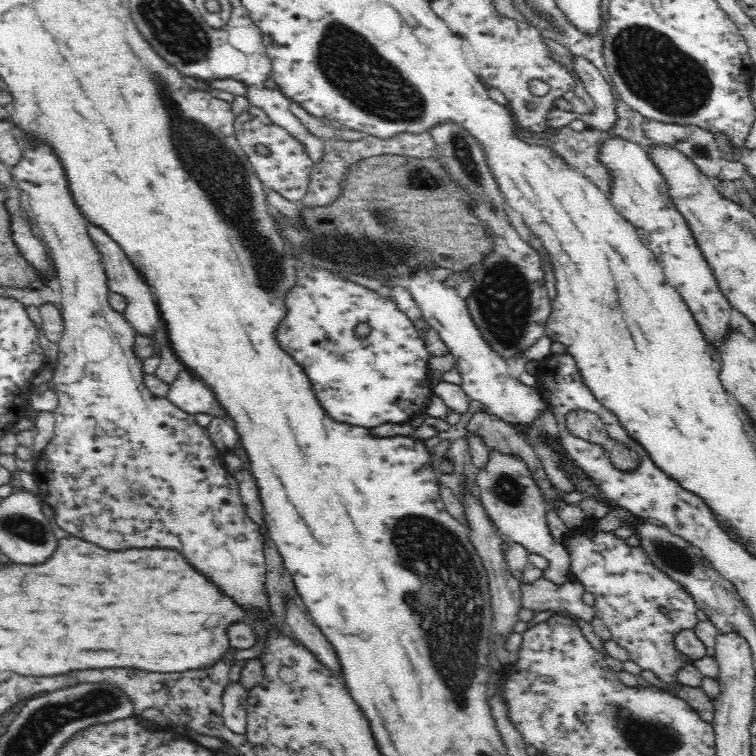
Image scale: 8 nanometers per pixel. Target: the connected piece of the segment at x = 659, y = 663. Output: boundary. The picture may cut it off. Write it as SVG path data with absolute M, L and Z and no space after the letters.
M585 518L583 526L568 528L566 532L568 534L560 542L567 558L565 576L574 579L592 594L594 598L590 604L592 616L607 626L609 640L620 646L634 664L650 670L660 691L674 695L674 690L681 685L678 682L678 672L689 661L689 658L674 644L674 633L681 628L692 628L697 619L697 604L690 591L684 588L684 584L678 579L658 568L640 544L630 544L612 530L604 530L596 518Z

